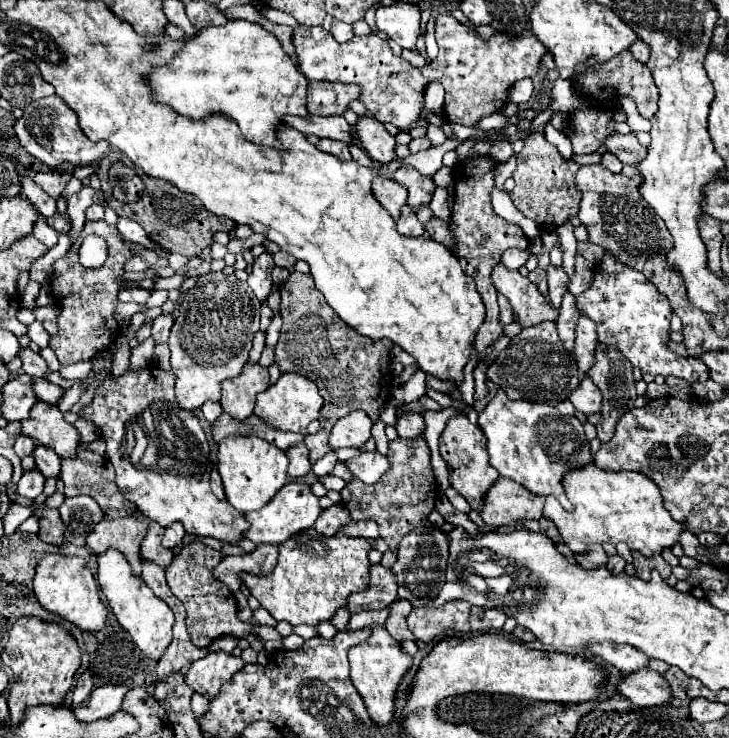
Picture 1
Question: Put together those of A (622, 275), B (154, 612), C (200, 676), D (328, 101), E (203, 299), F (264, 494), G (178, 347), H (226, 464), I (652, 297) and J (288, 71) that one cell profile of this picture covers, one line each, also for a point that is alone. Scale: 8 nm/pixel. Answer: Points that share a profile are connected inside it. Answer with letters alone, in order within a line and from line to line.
A I
B
C
D
E G
F H
J

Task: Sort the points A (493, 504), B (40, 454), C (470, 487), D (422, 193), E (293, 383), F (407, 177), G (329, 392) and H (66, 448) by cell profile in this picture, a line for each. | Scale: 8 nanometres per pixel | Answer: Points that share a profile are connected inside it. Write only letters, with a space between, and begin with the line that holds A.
A
B
C
D F
E
G
H

